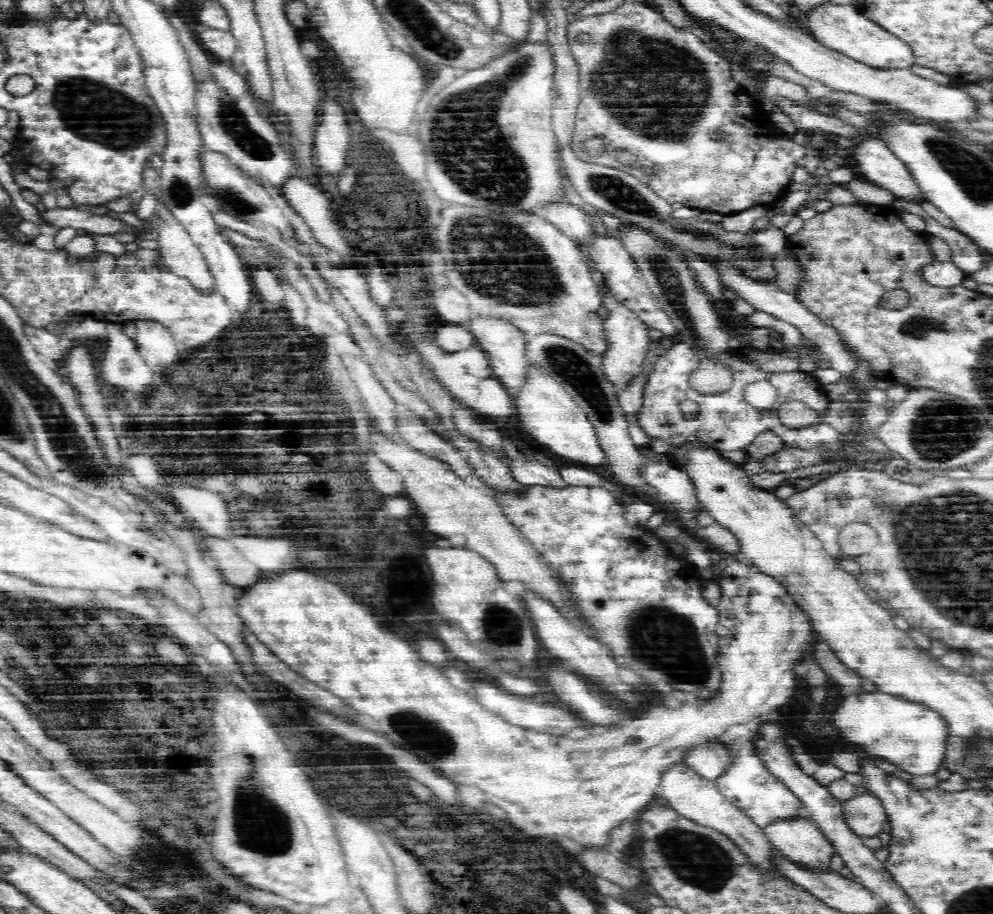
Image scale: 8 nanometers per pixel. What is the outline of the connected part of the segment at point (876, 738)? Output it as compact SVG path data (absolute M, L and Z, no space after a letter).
M878 691L852 695L844 700L834 720L843 737L856 745L854 750L876 754L894 768L920 776L936 773L943 766L949 730L942 717L918 703Z

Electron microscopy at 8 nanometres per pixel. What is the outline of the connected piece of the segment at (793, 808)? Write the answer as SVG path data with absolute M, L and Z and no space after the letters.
M746 742L743 745L734 743L733 750L736 750L737 753L737 757L734 757L733 765L722 776L714 780L716 788L722 796L726 797L738 808L741 808L762 829L779 822L810 822L809 816L805 814L806 808L802 804L801 798L764 766L760 758L753 753L750 742Z

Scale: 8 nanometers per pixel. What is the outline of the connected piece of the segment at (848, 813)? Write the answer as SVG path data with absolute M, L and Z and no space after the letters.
M870 792L854 795L842 802L848 827L862 837L879 835L887 822L886 810L881 798Z

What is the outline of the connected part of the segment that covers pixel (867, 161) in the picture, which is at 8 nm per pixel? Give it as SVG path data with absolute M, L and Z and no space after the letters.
M880 138L858 141L854 156L860 175L870 183L888 190L894 198L922 202L925 191L917 183L912 167Z

